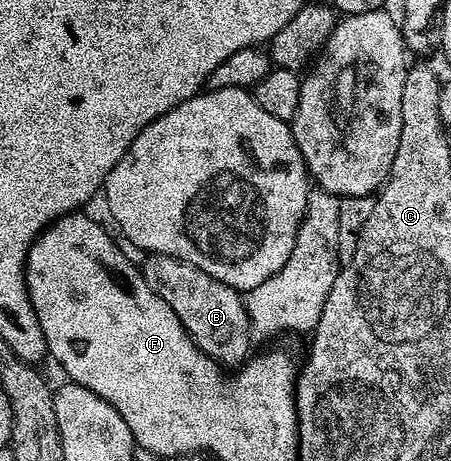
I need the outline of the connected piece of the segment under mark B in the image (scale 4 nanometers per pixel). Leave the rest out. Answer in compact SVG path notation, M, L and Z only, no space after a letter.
M152 254L145 260L147 262L141 263L140 272L148 288L152 288L152 292L156 292L172 312L176 312L191 340L223 368L234 368L244 362L251 353L252 335L243 295L179 258Z

